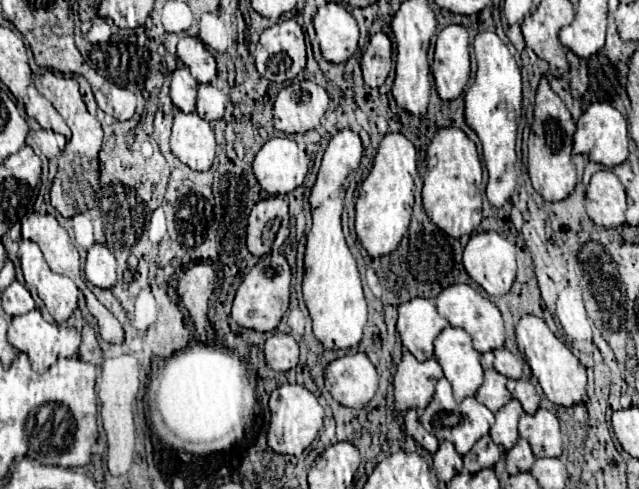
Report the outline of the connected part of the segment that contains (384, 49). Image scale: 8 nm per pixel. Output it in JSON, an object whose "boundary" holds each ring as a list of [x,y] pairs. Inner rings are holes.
{"boundary":[[[378,32],[370,38],[368,48],[362,54],[362,74],[364,82],[370,88],[380,88],[392,68],[392,44],[384,32]]]}

